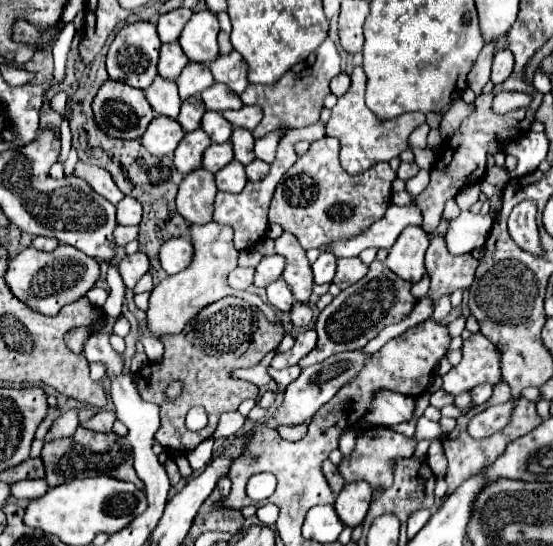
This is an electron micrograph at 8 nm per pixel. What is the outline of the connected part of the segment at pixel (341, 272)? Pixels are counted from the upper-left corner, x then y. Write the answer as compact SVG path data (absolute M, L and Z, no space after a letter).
M350 257L350 259L338 259L338 267L336 267L336 277L334 283L340 289L346 289L350 285L354 285L356 281L360 281L368 271L368 265L364 265L358 257Z

